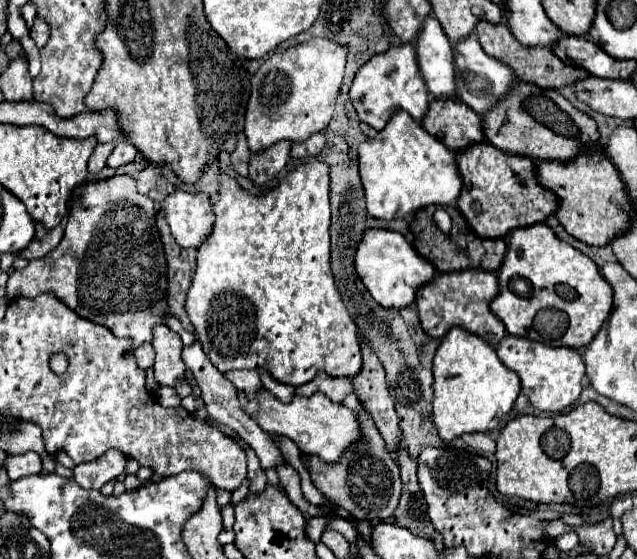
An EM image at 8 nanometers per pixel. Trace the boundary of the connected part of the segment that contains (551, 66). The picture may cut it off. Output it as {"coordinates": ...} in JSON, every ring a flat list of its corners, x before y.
{"coordinates":[[479,21,477,25,477,37,479,37,479,43,483,45,485,53,507,63,517,79,521,81,527,81,527,83,533,83,541,89,561,89,565,85,575,85,577,81,583,81,589,77,589,73,585,73,585,69,577,69,573,65,565,65,551,49,525,49,515,37,513,33,509,31,509,27,505,23,497,23,497,25,489,25,487,21]]}

